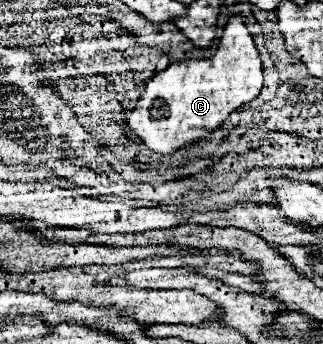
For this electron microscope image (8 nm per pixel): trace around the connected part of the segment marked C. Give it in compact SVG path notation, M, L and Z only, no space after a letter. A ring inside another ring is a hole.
M232 16L224 28L218 50L208 60L174 62L164 72L146 82L138 106L128 112L128 126L148 150L168 156L200 140L210 140L210 132L262 90L262 64L252 36L240 16Z

